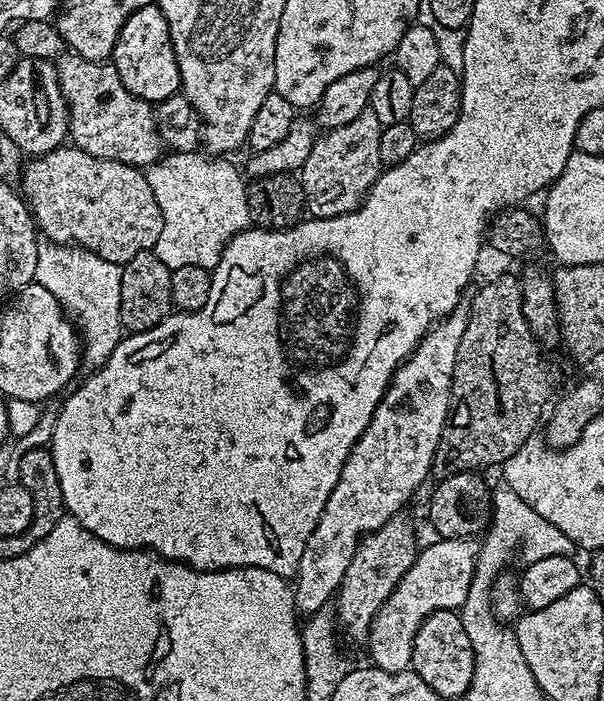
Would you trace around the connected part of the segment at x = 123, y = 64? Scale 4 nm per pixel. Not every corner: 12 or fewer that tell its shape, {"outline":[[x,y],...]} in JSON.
{"outline":[[126,18],[110,62],[150,105],[180,92],[166,18]]}

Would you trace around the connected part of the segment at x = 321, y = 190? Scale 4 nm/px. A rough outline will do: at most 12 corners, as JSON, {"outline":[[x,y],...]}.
{"outline":[[371,110],[316,139],[307,215],[356,211],[382,171]]}

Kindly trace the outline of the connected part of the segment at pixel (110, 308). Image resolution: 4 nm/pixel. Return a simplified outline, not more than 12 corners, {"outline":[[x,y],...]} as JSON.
{"outline":[[41,241],[35,283],[78,321],[82,360],[124,334],[122,266]]}

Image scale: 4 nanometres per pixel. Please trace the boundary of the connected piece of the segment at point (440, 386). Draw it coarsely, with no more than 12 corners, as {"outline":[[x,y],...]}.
{"outline":[[469,309],[392,374],[294,573],[321,611],[432,468]]}

